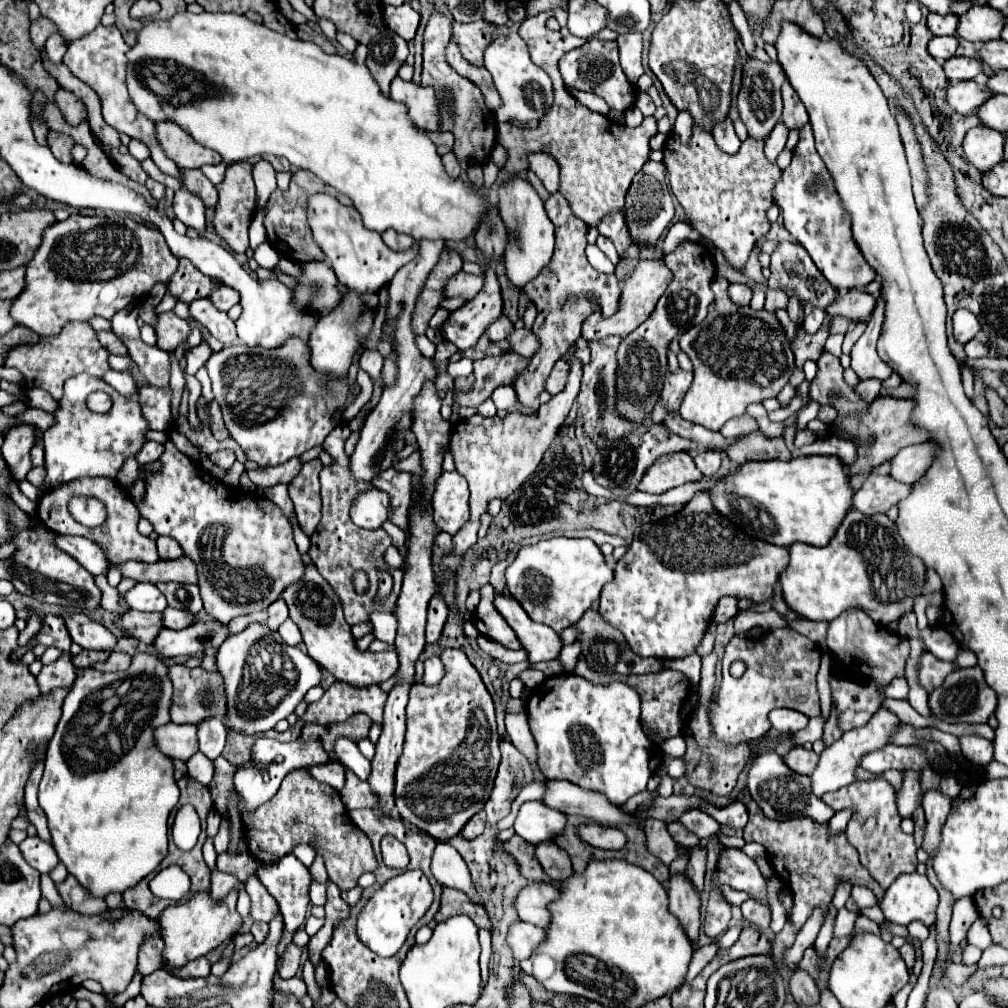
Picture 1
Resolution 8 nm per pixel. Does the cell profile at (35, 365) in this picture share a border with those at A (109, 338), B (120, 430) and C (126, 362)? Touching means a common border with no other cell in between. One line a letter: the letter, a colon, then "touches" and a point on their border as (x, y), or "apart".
A: touches (101, 344)
B: touches (69, 378)
C: touches (107, 361)

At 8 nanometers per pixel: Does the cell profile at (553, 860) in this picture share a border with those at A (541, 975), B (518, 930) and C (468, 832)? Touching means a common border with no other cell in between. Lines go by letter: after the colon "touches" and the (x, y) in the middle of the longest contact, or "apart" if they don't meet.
A: touches (568, 875)
B: apart
C: apart

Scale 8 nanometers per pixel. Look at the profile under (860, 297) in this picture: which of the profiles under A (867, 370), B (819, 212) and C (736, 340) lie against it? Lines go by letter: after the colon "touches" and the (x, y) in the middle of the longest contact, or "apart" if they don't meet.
A: touches (872, 311)
B: touches (852, 289)
C: apart

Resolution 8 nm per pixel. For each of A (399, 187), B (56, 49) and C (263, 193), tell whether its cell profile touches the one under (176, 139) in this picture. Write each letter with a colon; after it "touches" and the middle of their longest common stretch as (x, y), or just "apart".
A: touches (191, 137)
B: apart
C: apart

